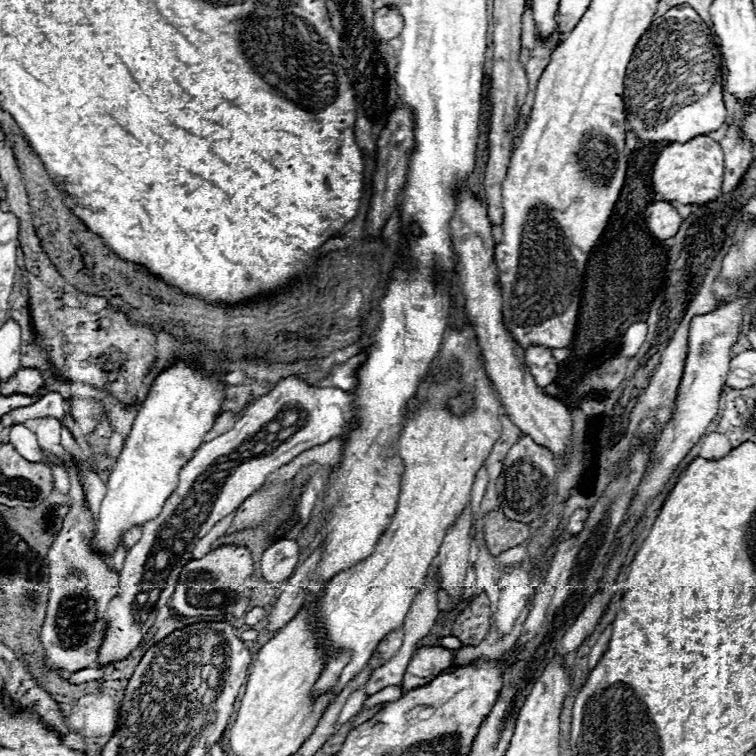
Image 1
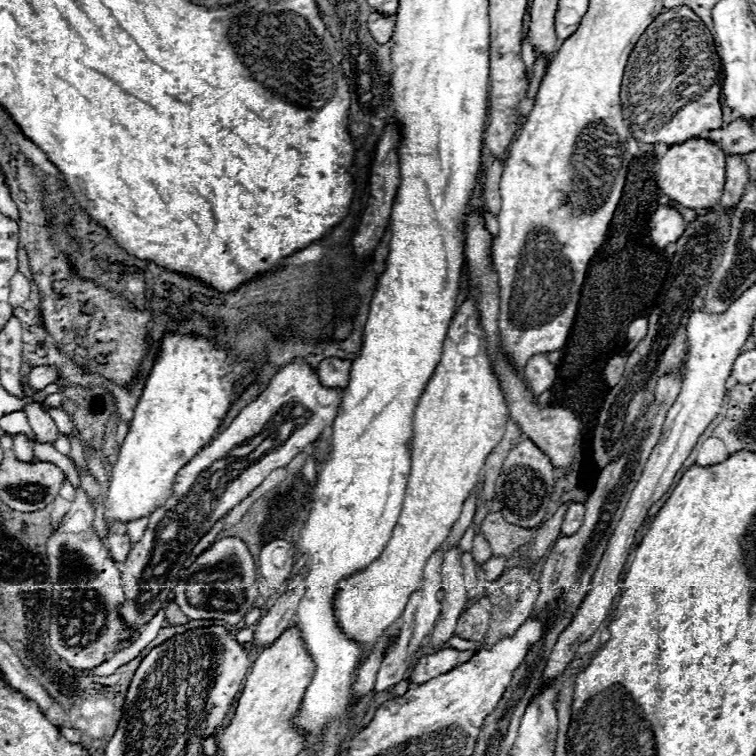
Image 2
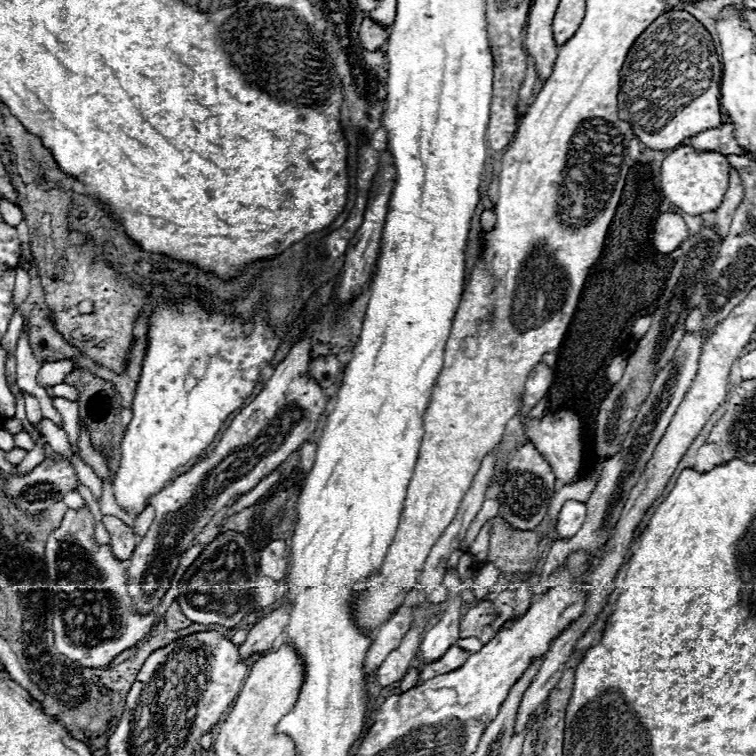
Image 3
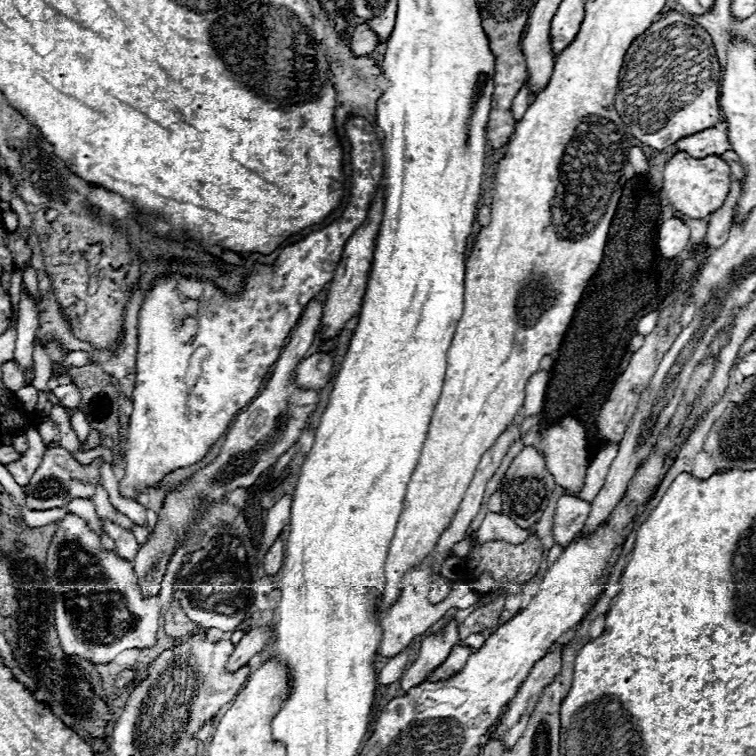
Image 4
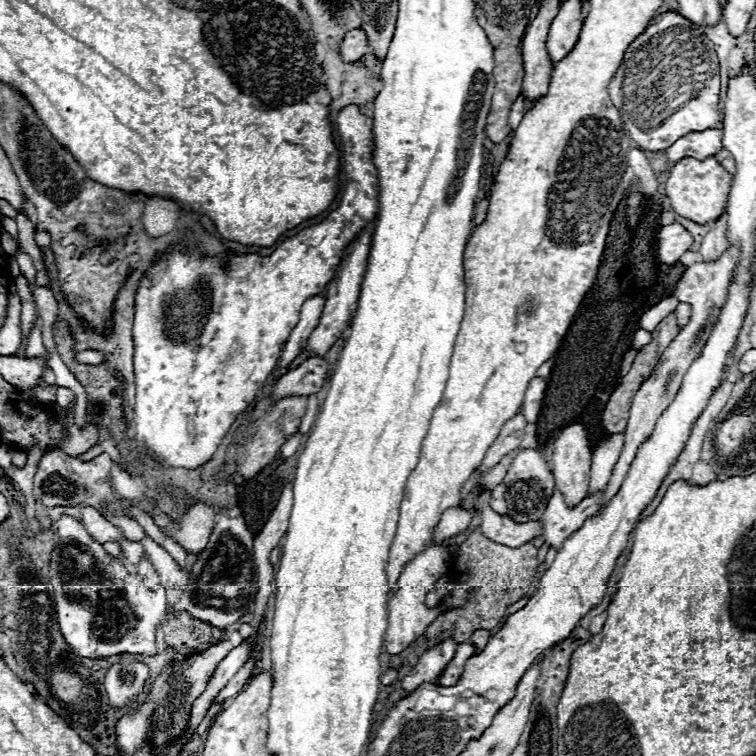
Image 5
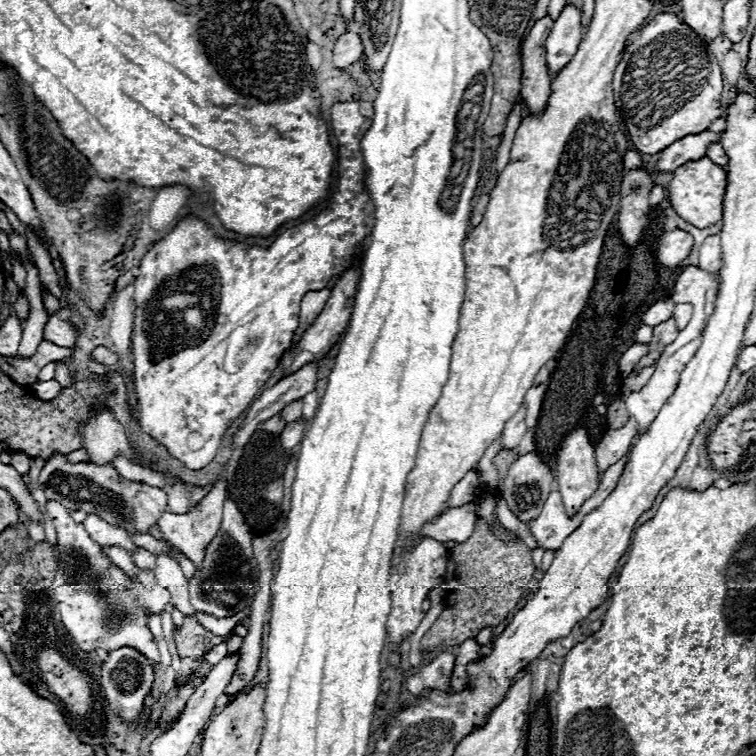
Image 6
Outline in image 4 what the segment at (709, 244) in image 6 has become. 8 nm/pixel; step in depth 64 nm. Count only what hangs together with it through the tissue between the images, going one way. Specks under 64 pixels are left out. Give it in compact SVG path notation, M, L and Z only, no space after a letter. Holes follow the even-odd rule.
M732 182L724 206L718 212L714 212L708 220L708 232L704 238L708 248L720 248L726 244L726 238L732 226L732 208L738 198L740 198L740 182Z

